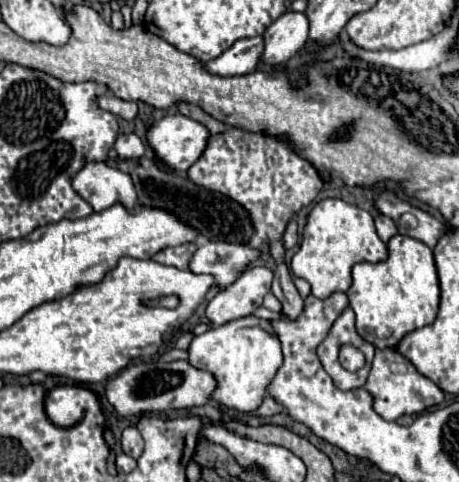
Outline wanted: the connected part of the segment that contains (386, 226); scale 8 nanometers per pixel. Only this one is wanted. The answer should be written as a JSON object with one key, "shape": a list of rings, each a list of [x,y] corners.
{"shape":[[[379,214],[379,216],[375,218],[375,228],[377,228],[377,234],[379,234],[379,238],[381,238],[383,242],[387,242],[391,236],[397,234],[395,222],[393,222],[391,218],[383,216],[383,214]]]}

